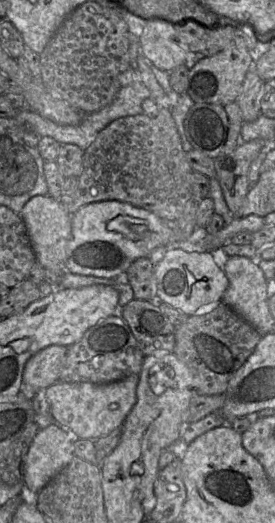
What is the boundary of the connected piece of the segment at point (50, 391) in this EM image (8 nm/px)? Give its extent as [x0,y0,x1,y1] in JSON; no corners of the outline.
[44,375,139,440]

